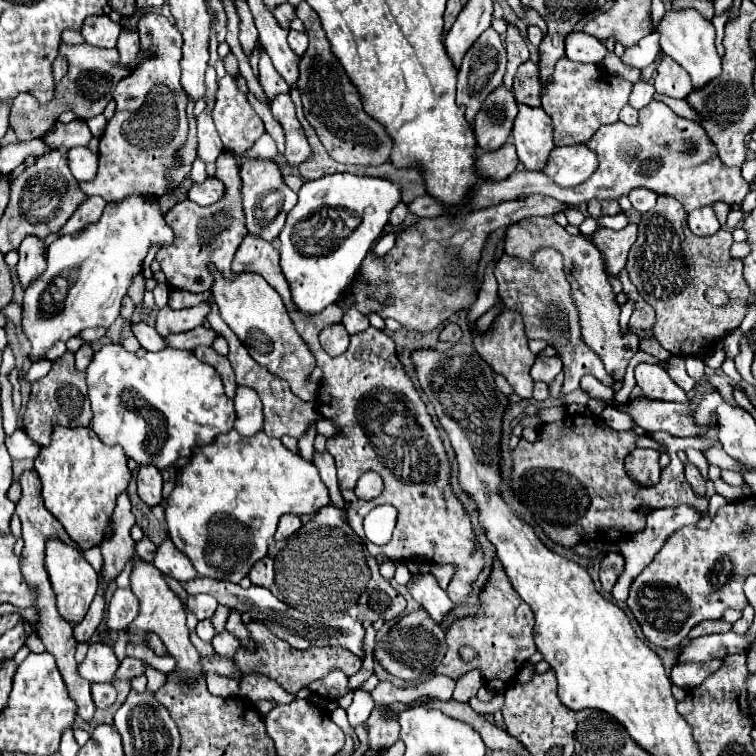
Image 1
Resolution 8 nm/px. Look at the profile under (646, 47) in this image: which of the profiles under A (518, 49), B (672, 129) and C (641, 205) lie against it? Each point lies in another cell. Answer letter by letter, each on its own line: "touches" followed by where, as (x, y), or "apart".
A: apart
B: apart
C: apart

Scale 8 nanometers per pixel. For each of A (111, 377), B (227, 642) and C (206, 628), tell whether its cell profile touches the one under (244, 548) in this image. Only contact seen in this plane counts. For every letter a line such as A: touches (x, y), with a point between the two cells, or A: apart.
A: touches (209, 443)
B: apart
C: apart

